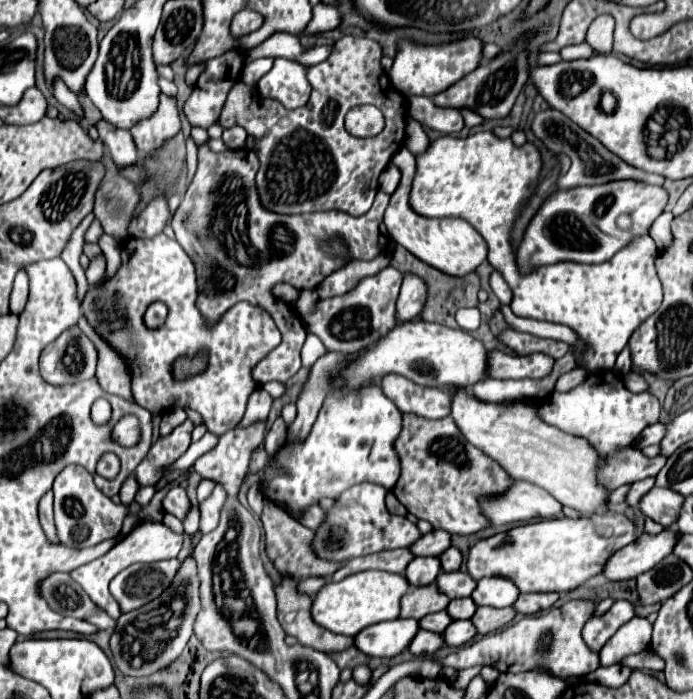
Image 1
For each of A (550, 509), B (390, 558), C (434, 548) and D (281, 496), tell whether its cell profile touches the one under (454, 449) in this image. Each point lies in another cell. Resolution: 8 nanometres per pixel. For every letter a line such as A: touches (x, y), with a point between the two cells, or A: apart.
A: touches (490, 498)
B: apart
C: touches (443, 529)
D: touches (398, 453)

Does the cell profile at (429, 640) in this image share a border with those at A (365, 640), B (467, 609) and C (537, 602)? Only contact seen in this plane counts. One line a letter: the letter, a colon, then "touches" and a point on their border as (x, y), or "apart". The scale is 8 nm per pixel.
A: touches (411, 639)
B: apart
C: apart

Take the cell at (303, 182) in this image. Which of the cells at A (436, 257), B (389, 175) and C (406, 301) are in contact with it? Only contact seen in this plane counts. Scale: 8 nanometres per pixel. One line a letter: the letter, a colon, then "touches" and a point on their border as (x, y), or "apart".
A: touches (395, 153)
B: touches (381, 174)
C: apart

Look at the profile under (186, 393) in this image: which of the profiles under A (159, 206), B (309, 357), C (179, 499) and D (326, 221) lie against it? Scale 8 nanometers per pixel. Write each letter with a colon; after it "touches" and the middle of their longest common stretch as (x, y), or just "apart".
A: touches (144, 237)
B: apart
C: apart
D: touches (229, 309)

